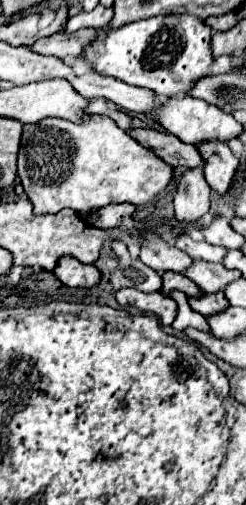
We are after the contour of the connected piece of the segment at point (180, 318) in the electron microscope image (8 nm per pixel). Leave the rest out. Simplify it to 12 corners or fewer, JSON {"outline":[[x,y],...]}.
{"outline":[[173,290],[169,298],[177,302],[177,316],[171,328],[183,332],[193,328],[209,332],[207,320],[191,310],[187,296]]}

